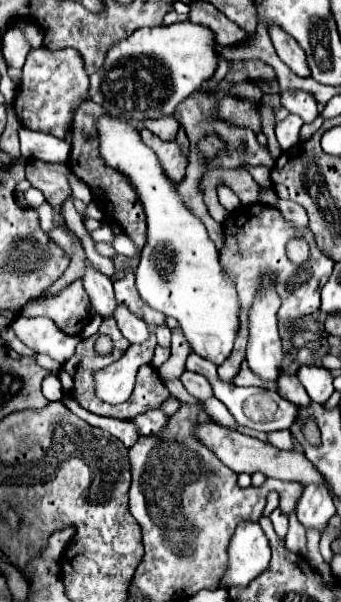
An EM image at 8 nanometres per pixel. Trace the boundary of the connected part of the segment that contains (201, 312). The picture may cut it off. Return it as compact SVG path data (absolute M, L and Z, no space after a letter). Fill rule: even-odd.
M101 116L101 118L95 120L95 128L97 128L97 136L99 136L99 154L101 154L103 162L109 168L121 172L127 178L127 182L137 192L137 196L143 204L143 212L147 216L147 244L141 252L141 262L139 262L139 268L137 268L137 290L139 290L141 298L151 308L163 312L165 316L173 316L179 322L191 350L195 354L199 354L201 358L211 360L213 364L219 366L221 362L225 362L225 358L229 358L229 354L233 350L233 342L237 338L239 298L237 298L237 290L233 286L231 276L225 272L225 268L219 262L217 246L209 238L207 228L203 226L203 222L183 202L183 198L177 190L179 184L169 180L165 170L161 168L161 162L157 162L157 154L153 154L153 150L141 140L141 134L133 124L129 124L125 120L119 120L119 118L113 118L113 116ZM153 250L169 250L169 252L175 254L171 274L167 270L159 272L155 268L153 258L151 258Z

